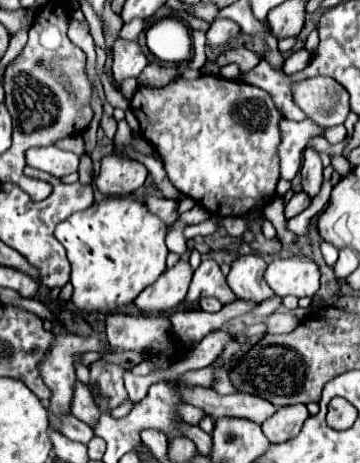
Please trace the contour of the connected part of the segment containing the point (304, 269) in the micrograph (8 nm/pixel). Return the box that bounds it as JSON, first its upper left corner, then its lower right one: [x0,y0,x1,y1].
[264,256,320,296]

